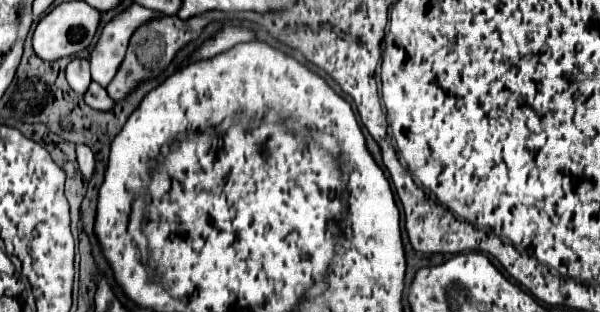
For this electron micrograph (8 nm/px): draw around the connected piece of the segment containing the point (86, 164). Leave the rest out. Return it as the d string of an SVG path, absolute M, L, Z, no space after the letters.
M78 144L76 146L76 158L78 158L82 174L86 178L90 178L92 172L94 172L94 154L92 152L84 152L84 144Z

